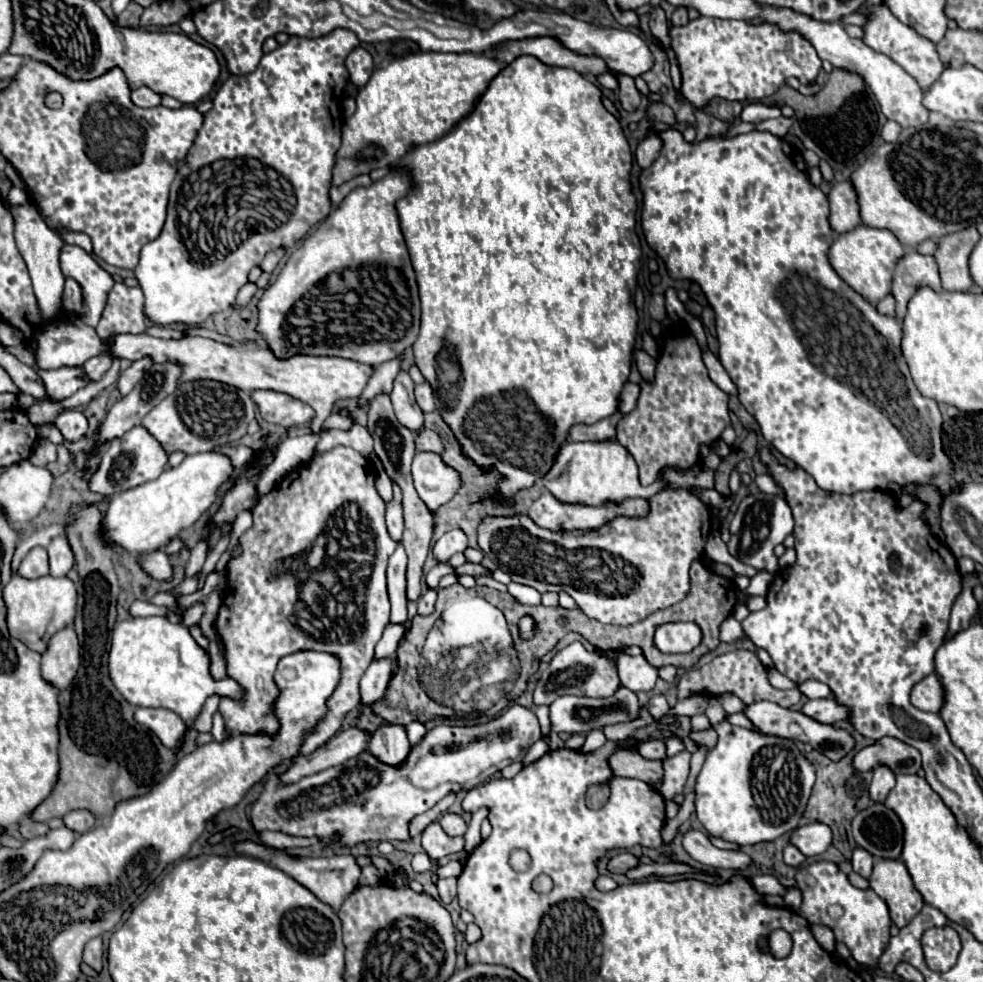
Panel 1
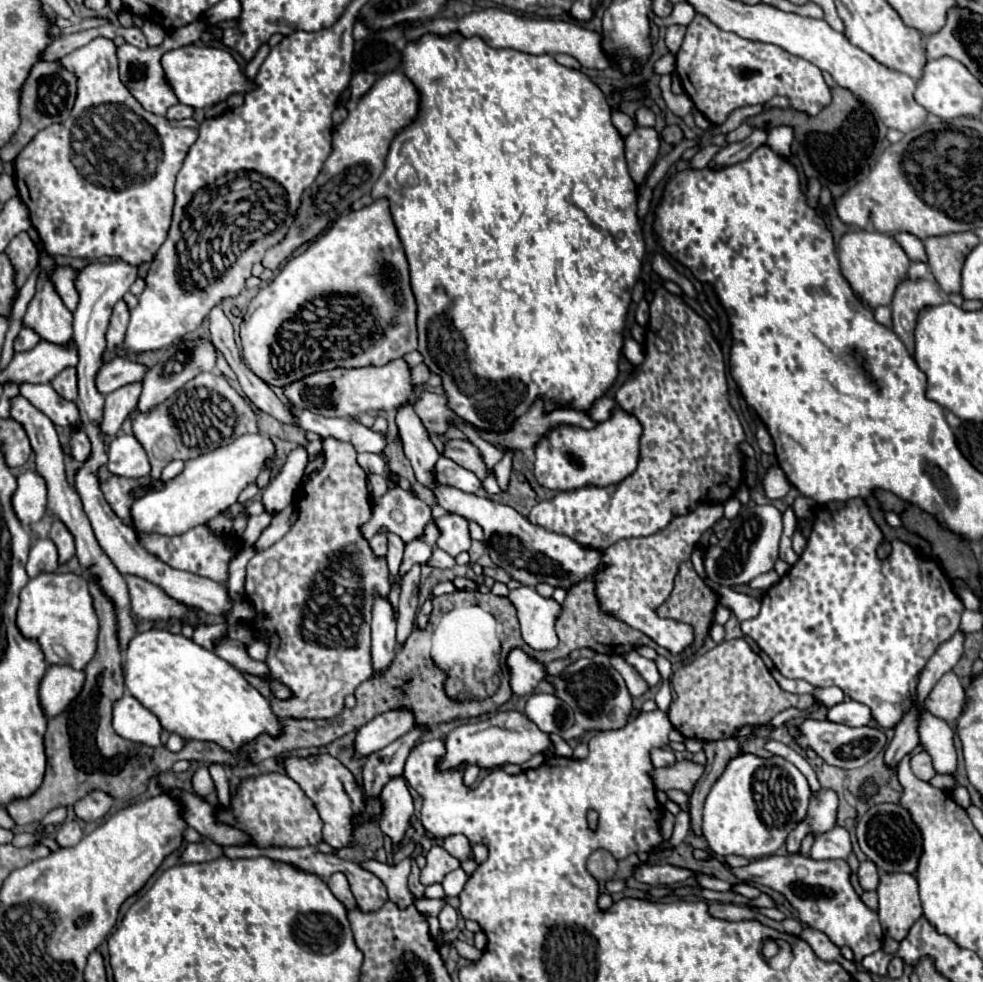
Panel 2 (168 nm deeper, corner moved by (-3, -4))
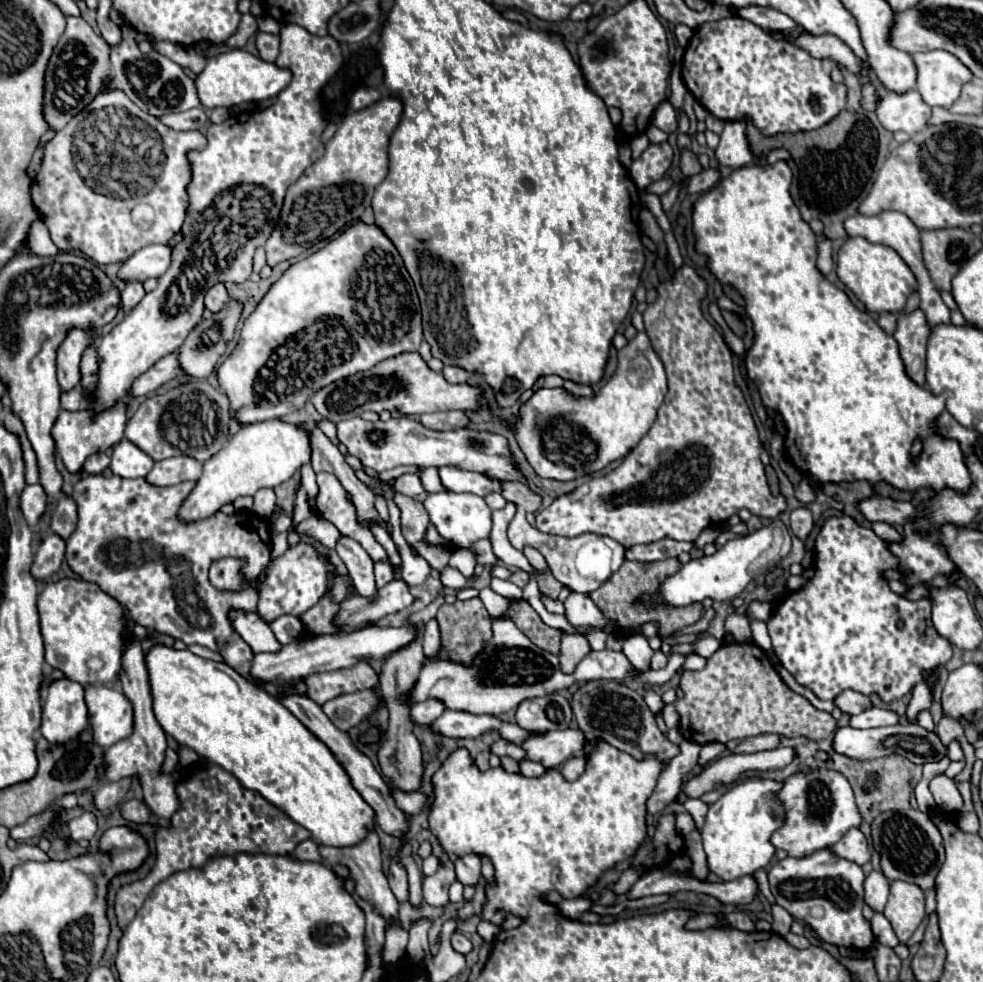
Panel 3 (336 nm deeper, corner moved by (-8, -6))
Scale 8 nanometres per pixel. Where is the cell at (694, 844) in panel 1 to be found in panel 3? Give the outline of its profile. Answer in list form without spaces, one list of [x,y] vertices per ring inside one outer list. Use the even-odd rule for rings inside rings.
[[[829,849],[801,859],[785,857],[769,869],[771,893],[783,909],[797,921],[811,925],[825,943],[857,951],[867,951],[875,941],[871,925],[861,915],[863,881],[865,873],[857,863],[833,855]]]

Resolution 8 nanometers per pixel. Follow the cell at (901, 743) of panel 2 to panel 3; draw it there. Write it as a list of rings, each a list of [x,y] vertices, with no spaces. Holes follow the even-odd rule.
[[[937,673],[933,679],[925,681],[925,683],[917,683],[913,687],[913,695],[911,695],[911,703],[907,707],[907,719],[911,723],[915,723],[915,717],[921,709],[929,709],[931,707],[931,701],[933,701],[933,693],[931,693],[931,685],[937,683]]]

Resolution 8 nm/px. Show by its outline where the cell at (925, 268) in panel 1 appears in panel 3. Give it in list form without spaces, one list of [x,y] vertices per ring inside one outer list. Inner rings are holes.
[[[913,311],[909,315],[899,315],[893,339],[899,347],[899,357],[905,365],[905,373],[917,383],[925,385],[925,347],[931,329],[923,319],[923,311]]]

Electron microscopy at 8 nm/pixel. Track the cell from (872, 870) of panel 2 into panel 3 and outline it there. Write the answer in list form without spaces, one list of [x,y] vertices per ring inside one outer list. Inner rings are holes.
[[[871,871],[865,879],[865,903],[873,911],[883,911],[889,897],[889,881],[883,873]]]

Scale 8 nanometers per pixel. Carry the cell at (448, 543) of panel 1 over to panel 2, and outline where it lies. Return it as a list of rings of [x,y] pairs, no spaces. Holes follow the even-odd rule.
[[[444,515],[436,519],[436,525],[440,529],[438,547],[446,551],[448,555],[456,557],[462,551],[470,549],[470,533],[468,533],[468,519],[460,515]]]

